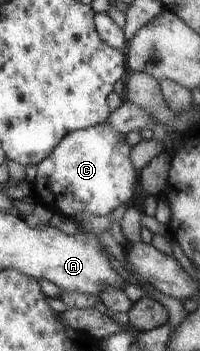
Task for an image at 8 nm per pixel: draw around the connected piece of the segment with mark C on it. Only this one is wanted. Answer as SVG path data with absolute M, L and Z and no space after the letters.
M100 123L71 130L56 143L56 146L52 147L52 152L44 160L35 164L36 178L29 182L32 189L31 196L35 203L44 204L50 211L62 217L72 218L78 212L92 214L92 216L107 215L118 204L124 204L134 196L138 173L130 162L130 150L126 138L116 130L112 130L108 124Z

